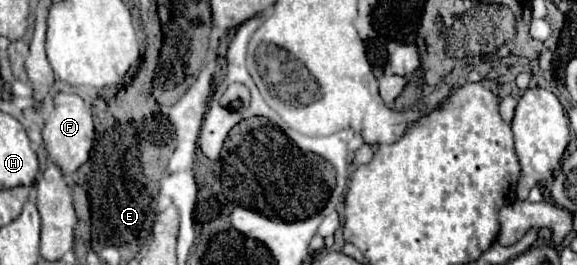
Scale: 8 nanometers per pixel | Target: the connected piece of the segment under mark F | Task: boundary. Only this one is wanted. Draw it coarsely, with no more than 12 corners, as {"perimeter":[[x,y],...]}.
{"perimeter":[[59,92],[43,142],[63,174],[89,160],[93,116],[77,94]]}

